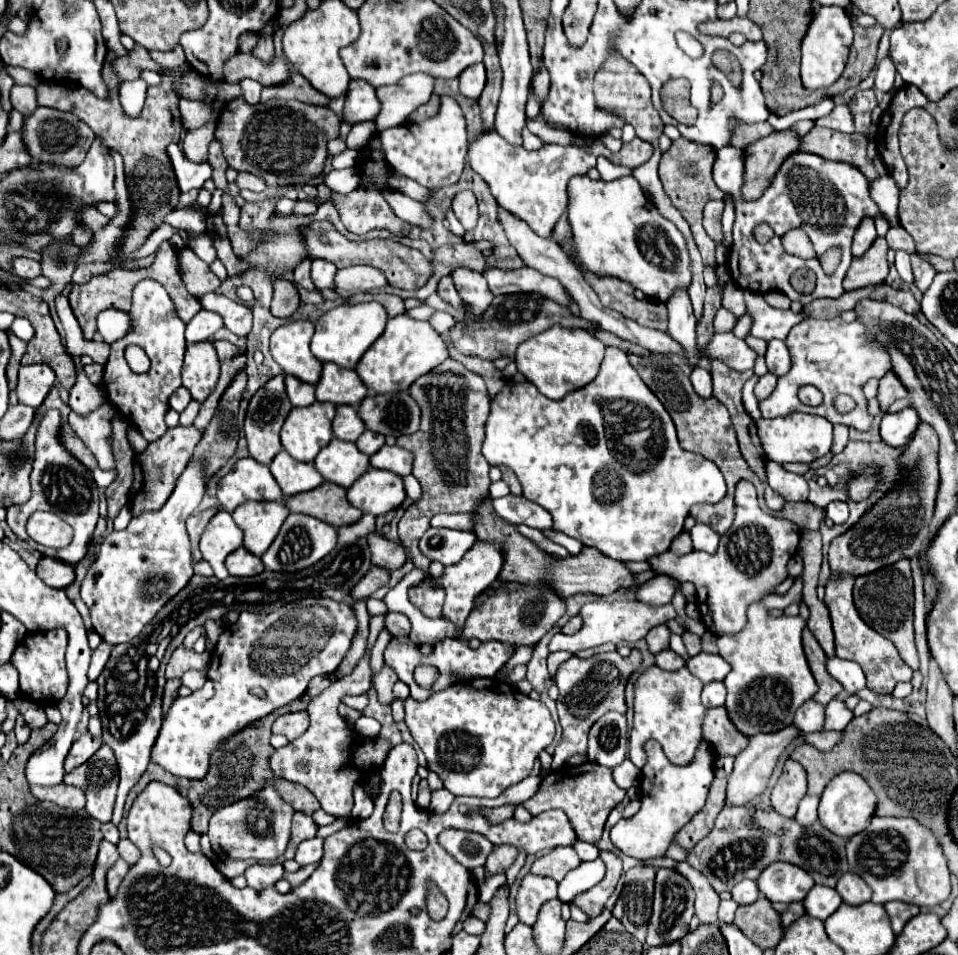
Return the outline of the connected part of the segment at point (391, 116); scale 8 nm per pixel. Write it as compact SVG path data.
M429 74L405 76L399 84L377 88L381 112L375 118L377 130L387 130L403 124L413 110L429 102L433 94L433 78Z

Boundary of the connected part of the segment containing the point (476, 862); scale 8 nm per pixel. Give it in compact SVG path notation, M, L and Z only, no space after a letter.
M445 828L439 834L439 842L467 870L485 866L487 856L495 848L495 844L491 844L483 834L471 830L457 830L457 828Z

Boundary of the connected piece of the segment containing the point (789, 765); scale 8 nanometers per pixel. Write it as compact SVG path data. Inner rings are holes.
M787 760L781 778L777 780L773 792L771 792L771 804L773 808L787 818L793 818L799 806L799 800L807 792L807 774L801 764L795 760Z

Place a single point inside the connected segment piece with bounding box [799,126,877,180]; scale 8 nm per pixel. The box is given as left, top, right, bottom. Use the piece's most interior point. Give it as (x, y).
(852, 148)

